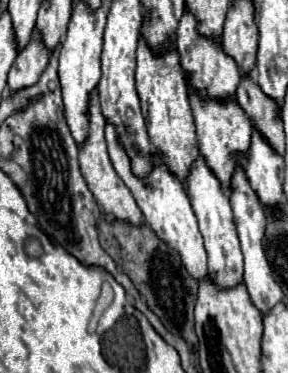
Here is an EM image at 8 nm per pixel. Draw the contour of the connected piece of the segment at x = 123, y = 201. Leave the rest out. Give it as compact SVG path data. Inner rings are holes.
M93 90L89 94L89 108L87 108L87 116L89 116L89 134L85 138L85 142L81 144L81 152L79 152L79 164L81 164L81 172L93 192L95 202L101 206L101 210L105 212L105 216L111 220L111 216L119 216L119 220L131 220L131 224L143 224L143 214L139 212L139 206L135 204L135 198L131 196L131 190L123 184L123 180L119 180L115 168L111 168L111 160L107 156L107 144L103 140L103 120L105 116L101 114L101 106L99 106L99 96L97 90Z

